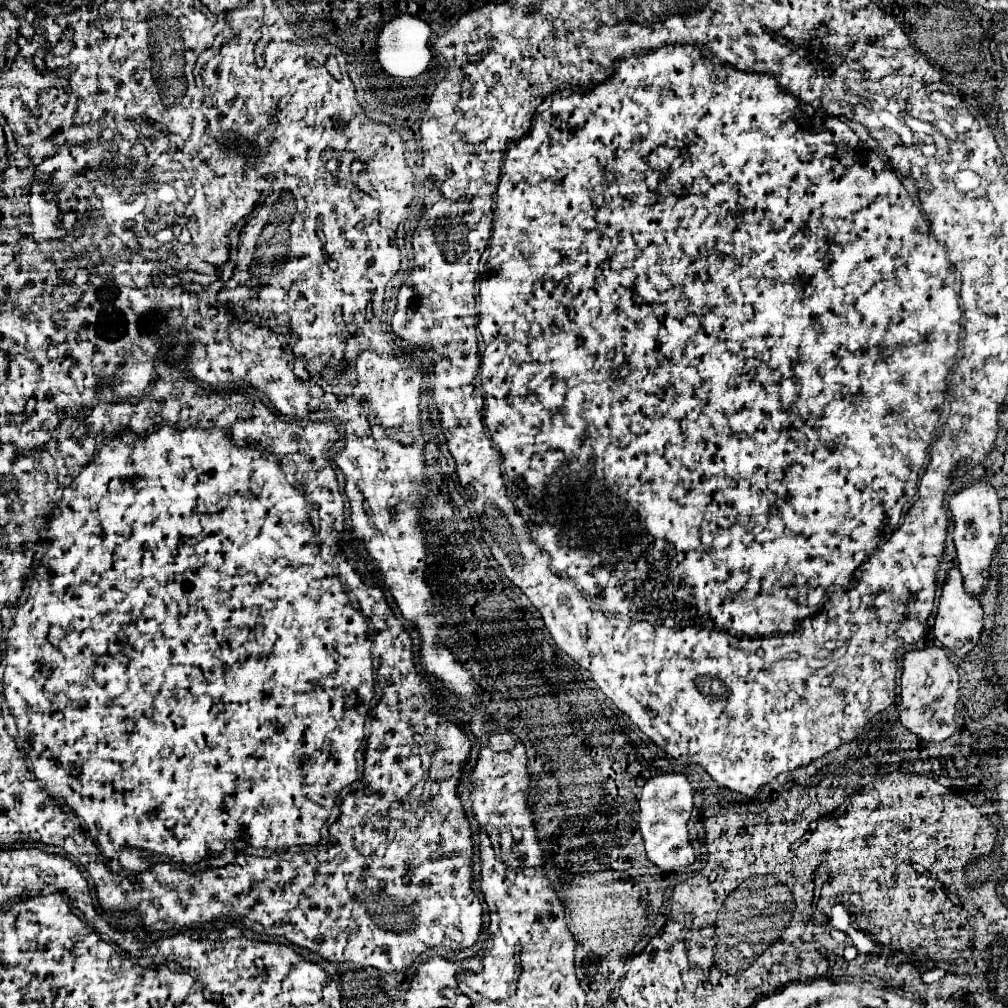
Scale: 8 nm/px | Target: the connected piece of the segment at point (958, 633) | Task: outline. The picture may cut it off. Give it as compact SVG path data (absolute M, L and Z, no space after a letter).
M952 568L948 574L948 580L942 588L940 602L938 602L938 612L936 612L936 620L934 620L934 638L944 648L948 648L956 658L964 658L978 644L982 628L984 628L984 614L982 614L980 602L978 602L978 598L972 598L970 594L964 592L960 572L956 568Z

